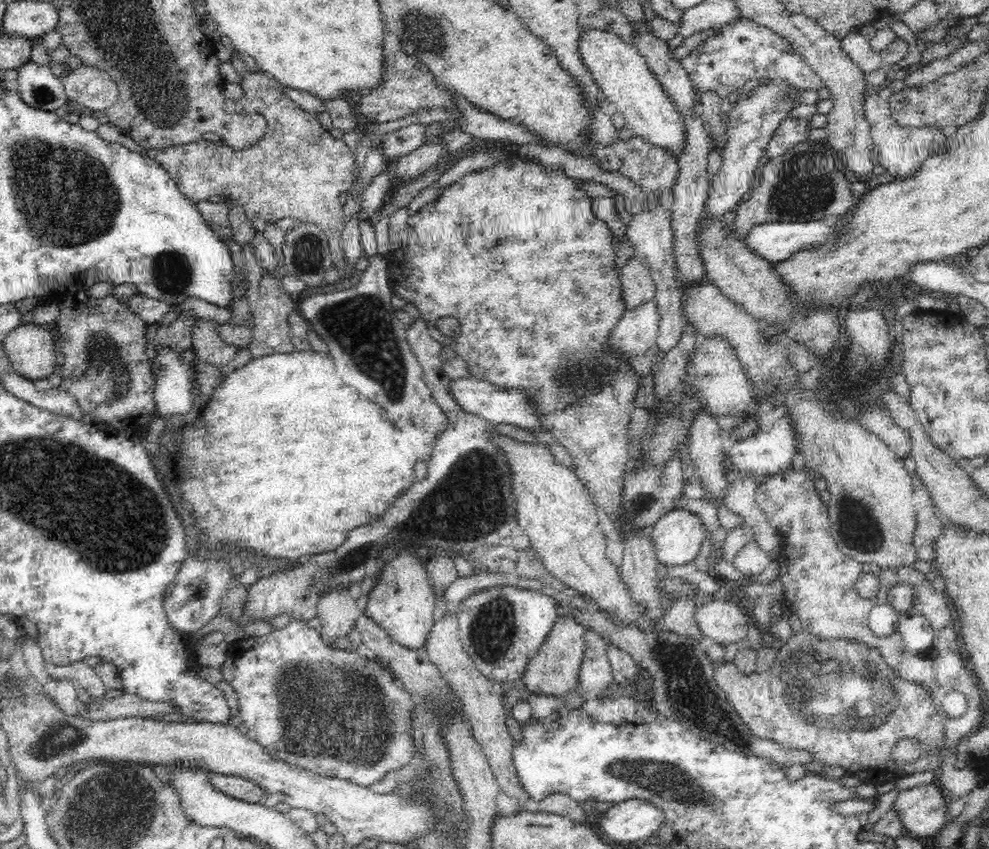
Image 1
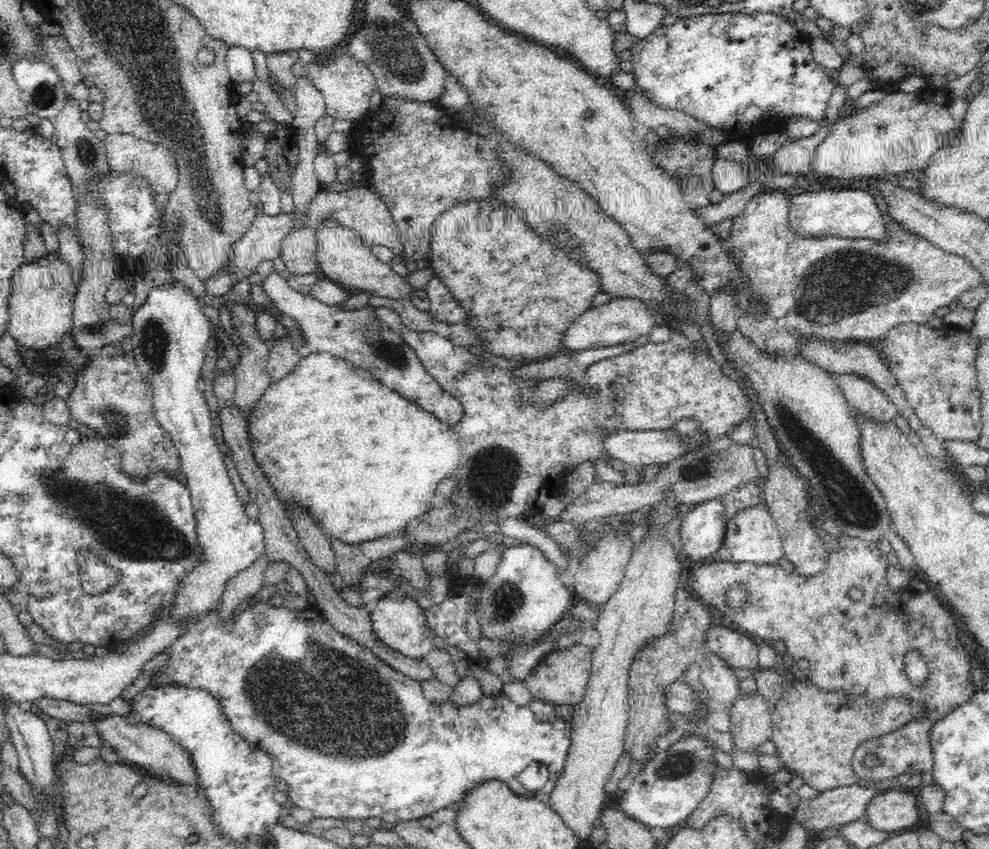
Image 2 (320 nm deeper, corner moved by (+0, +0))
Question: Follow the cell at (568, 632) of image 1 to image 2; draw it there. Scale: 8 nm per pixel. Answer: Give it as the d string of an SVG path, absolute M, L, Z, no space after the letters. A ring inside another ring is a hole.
M574 644L565 650L558 649L549 653L523 682L535 700L554 704L556 707L573 706L584 699L592 662L593 648L584 644Z

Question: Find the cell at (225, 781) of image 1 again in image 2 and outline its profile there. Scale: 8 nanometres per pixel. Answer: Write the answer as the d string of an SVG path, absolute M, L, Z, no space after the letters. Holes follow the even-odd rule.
M102 715L92 720L98 728L96 734L106 740L118 754L120 762L146 766L148 772L158 776L170 776L180 784L199 788L198 775L190 754L181 748L166 731L138 722L136 719L124 719L122 715Z

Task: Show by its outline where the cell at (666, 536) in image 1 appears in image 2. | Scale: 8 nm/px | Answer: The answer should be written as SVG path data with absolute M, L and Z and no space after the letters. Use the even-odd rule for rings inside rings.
M708 499L684 511L680 520L678 535L688 558L712 558L724 545L727 520L724 516L724 503L720 499Z

